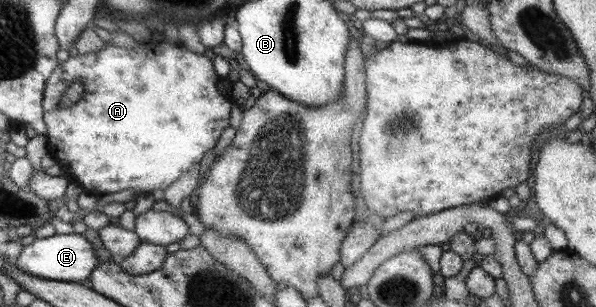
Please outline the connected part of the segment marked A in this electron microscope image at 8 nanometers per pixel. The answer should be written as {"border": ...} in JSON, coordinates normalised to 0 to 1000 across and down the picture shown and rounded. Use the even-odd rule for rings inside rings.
{"border":[[[300,127],[295,140],[299,147],[284,143],[272,147],[275,134],[252,134],[252,147],[238,147],[232,160],[198,160],[195,150],[185,147],[180,137],[180,153],[174,153],[163,169],[131,176],[121,173],[116,189],[107,202],[97,202],[94,221],[87,228],[84,251],[77,257],[72,316],[69,326],[69,349],[72,358],[72,394],[77,420],[77,463],[82,489],[82,502],[94,521],[94,531],[104,547],[121,590],[128,593],[133,609],[141,616],[144,629],[166,638],[176,629],[195,629],[195,622],[208,622],[208,616],[225,616],[225,622],[235,622],[233,629],[257,629],[258,616],[268,616],[270,632],[275,616],[289,590],[295,590],[305,564],[317,557],[326,580],[326,560],[334,537],[339,511],[356,482],[372,427],[383,414],[381,401],[386,384],[386,362],[391,332],[383,309],[372,309],[366,303],[362,277],[369,254],[362,248],[359,225],[356,221],[356,202],[342,182],[342,176],[331,176],[312,156],[310,147],[304,147]],[[122,264],[131,264],[138,277],[138,316],[134,326],[119,349],[111,355],[99,355],[94,342],[111,293]]]}

